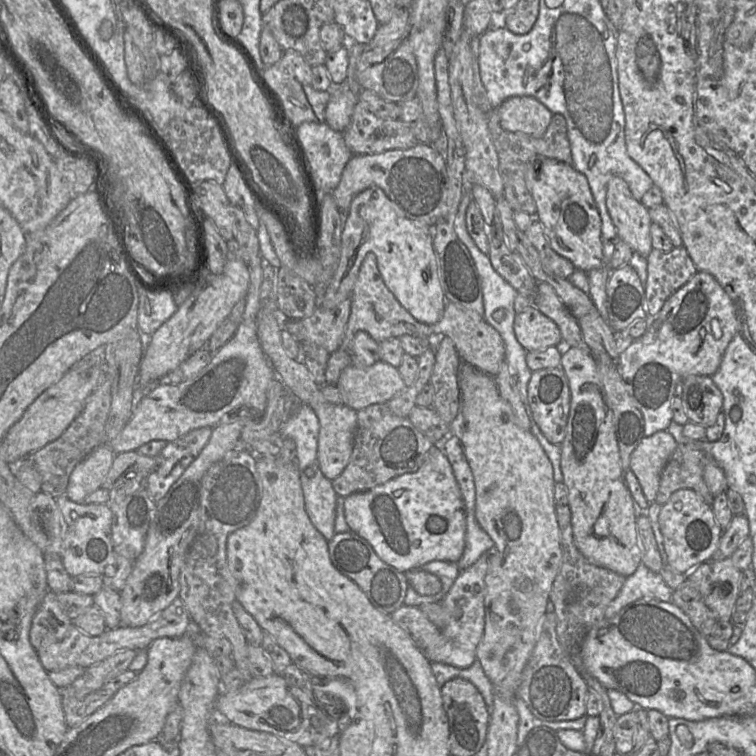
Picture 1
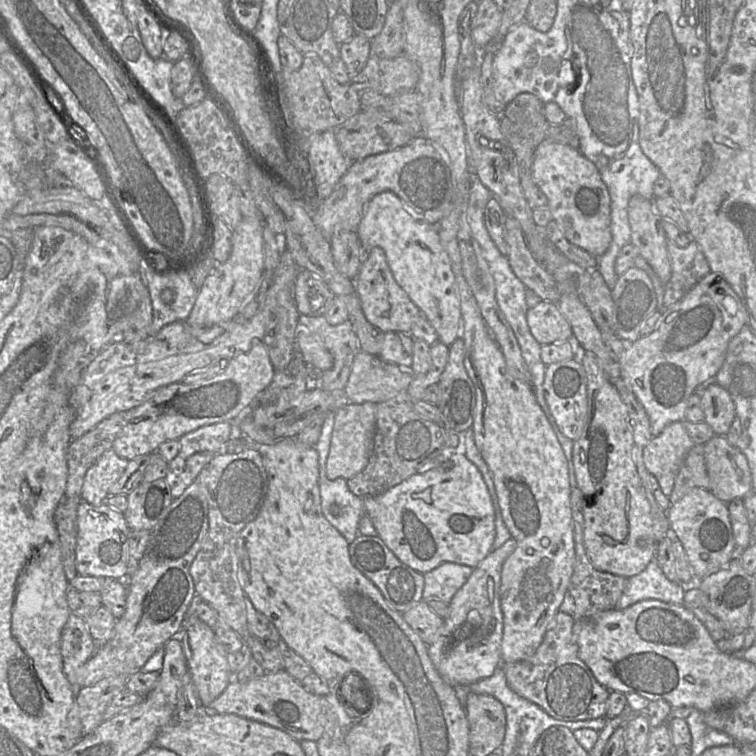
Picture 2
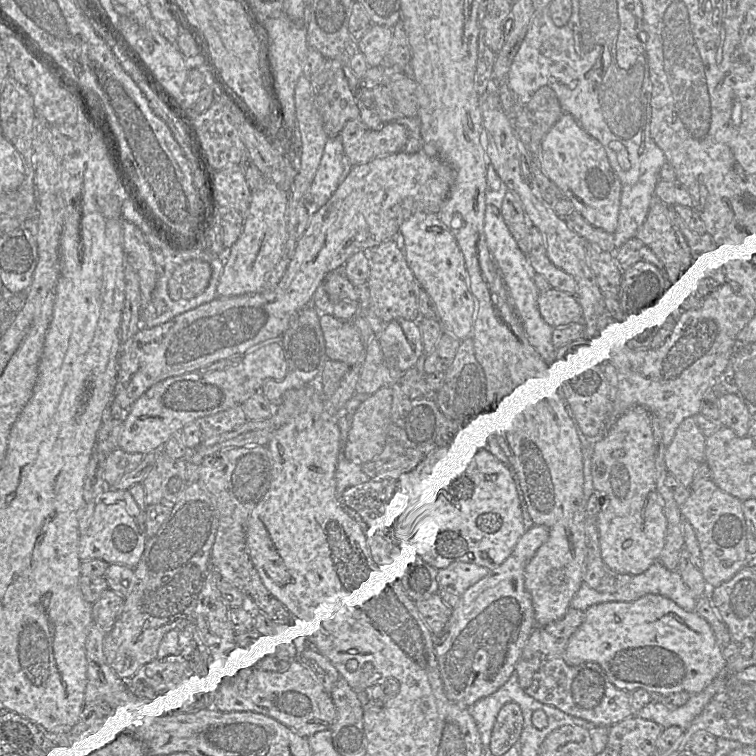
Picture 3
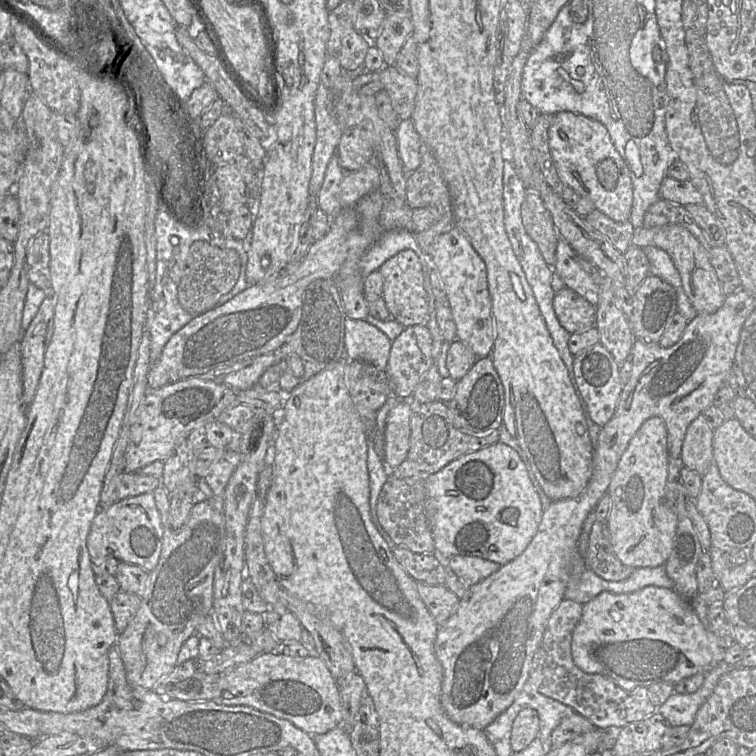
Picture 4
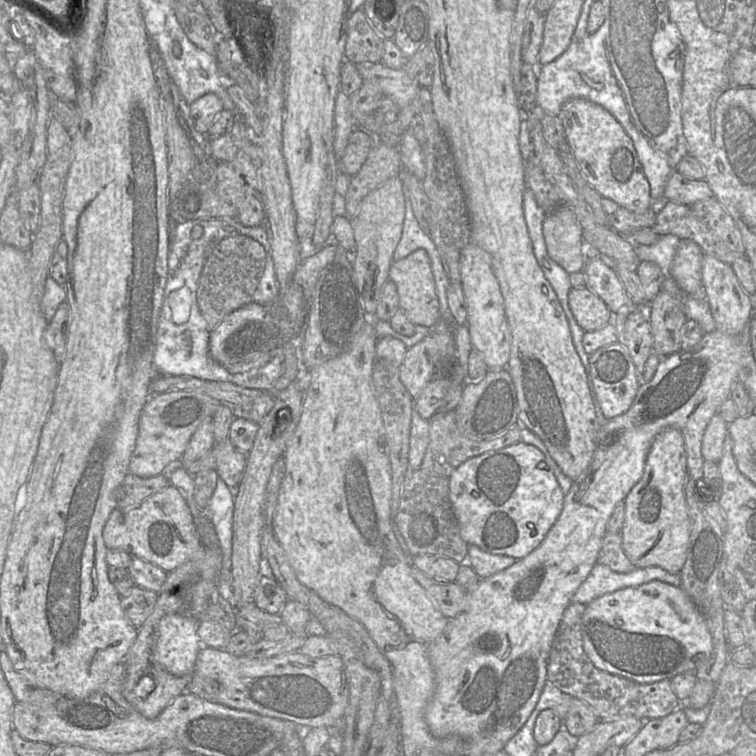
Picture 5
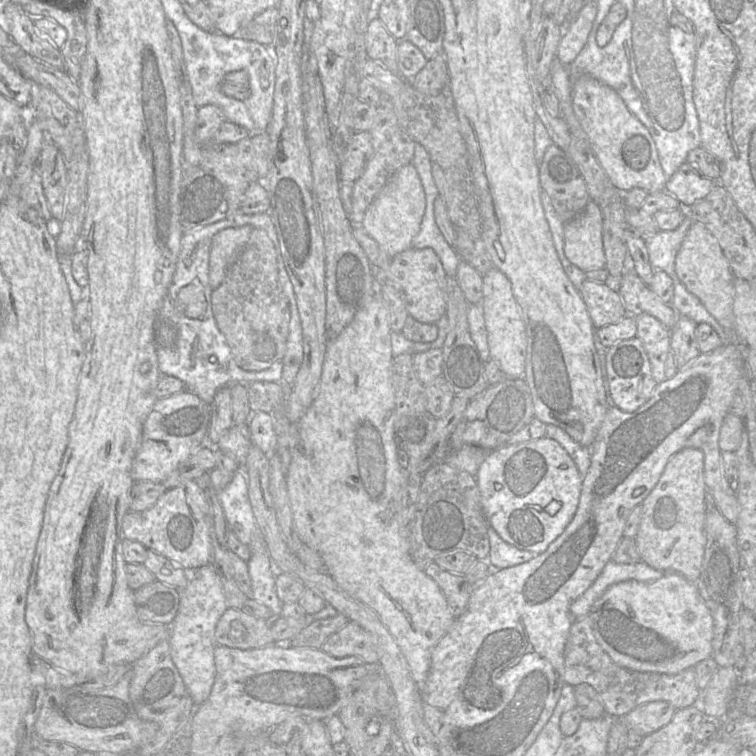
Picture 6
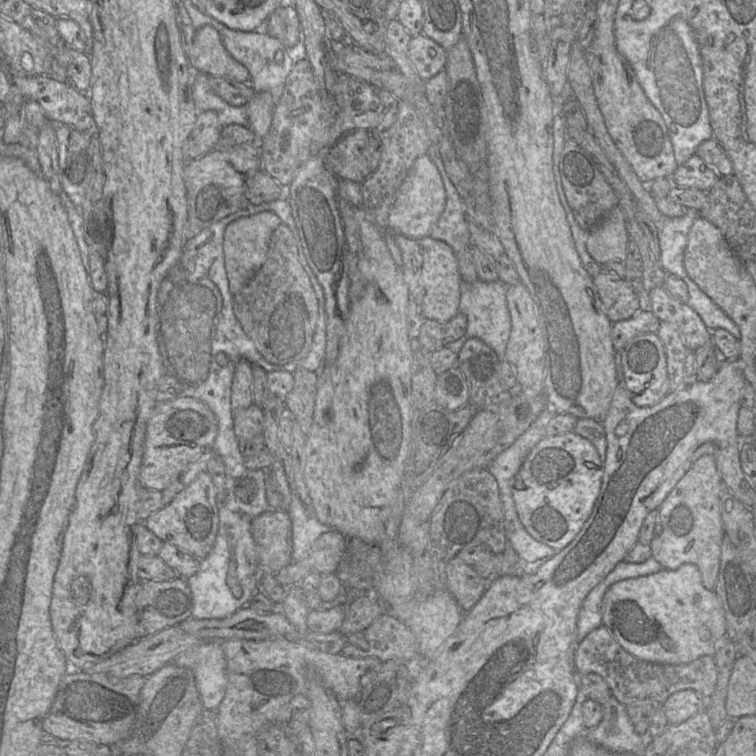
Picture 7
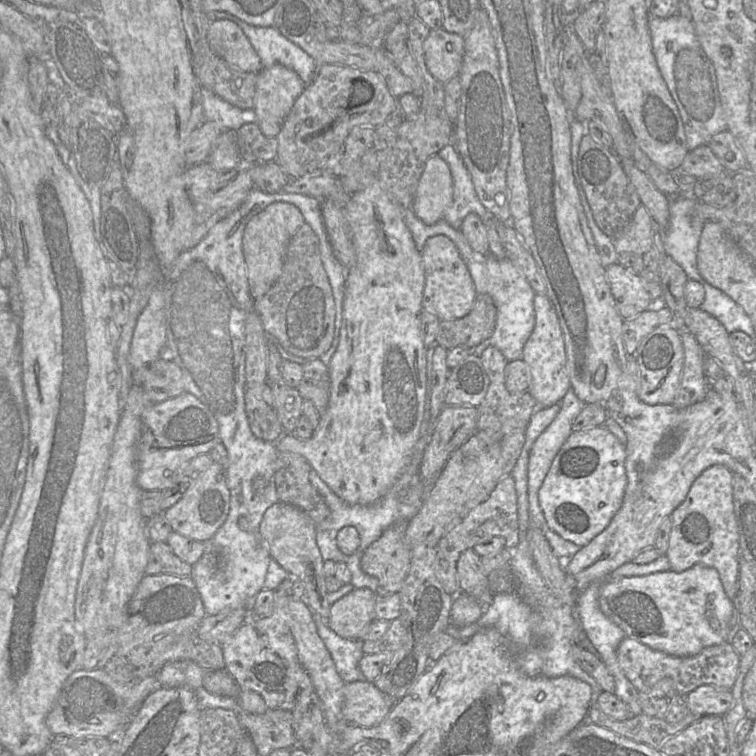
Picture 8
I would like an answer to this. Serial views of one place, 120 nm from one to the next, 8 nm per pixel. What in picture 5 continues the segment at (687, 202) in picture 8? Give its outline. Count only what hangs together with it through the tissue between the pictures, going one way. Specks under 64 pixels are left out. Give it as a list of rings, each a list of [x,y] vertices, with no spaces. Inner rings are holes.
[[[663,235],[651,245],[636,246],[636,254],[641,261],[655,263],[664,275],[664,282],[670,276],[670,267],[678,251],[680,239],[673,235]]]

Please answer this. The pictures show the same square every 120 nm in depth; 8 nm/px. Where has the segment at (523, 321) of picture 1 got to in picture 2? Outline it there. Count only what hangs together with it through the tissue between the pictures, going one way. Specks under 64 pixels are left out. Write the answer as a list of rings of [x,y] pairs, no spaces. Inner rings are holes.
[[[541,301],[527,312],[527,324],[532,336],[544,346],[572,338],[572,328],[556,302]]]

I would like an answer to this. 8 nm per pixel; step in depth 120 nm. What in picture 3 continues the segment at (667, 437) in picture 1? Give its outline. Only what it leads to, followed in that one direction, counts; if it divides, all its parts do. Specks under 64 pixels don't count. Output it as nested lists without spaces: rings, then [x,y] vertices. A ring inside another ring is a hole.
[[[693,416],[685,418],[665,452],[668,473],[690,486],[698,468],[706,462],[706,440]]]

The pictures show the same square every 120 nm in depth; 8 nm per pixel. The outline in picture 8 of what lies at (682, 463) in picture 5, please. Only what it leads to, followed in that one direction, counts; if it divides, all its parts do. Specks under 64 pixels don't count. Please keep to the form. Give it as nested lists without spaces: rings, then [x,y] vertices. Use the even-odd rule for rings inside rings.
[[[720,464],[707,468],[699,475],[693,482],[685,500],[670,515],[672,529],[669,546],[665,553],[671,570],[675,572],[686,571],[695,564],[716,569],[731,601],[736,599],[739,579],[739,534],[733,505],[733,478],[734,474],[726,466]]]

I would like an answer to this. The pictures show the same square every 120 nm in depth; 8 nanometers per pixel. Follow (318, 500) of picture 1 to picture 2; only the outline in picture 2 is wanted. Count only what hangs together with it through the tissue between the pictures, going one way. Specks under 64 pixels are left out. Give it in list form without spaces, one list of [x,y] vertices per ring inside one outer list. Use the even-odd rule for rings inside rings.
[[[319,468],[321,510],[328,522],[350,543],[361,534],[359,520],[363,515],[363,498],[354,495],[344,478],[330,479],[326,469]]]

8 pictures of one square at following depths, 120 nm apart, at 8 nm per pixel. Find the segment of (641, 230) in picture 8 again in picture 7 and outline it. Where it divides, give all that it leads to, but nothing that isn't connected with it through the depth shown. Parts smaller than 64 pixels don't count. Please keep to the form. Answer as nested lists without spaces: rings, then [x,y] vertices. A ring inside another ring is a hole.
[[[616,206],[589,230],[586,250],[595,262],[602,265],[610,261],[624,261],[629,241],[624,212]]]

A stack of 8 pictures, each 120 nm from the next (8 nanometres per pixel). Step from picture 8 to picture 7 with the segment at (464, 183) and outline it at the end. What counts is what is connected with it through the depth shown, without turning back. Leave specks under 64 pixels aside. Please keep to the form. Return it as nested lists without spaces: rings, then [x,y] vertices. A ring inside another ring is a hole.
[[[431,145],[426,154],[438,168],[446,191],[446,206],[429,235],[448,244],[455,253],[469,245],[469,221],[466,215],[465,204],[457,189],[448,178],[439,149]]]

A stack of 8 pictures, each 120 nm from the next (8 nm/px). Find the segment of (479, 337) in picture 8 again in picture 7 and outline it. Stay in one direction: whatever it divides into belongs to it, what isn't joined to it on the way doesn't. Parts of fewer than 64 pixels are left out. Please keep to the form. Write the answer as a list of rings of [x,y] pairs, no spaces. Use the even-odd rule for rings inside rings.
[[[459,313],[447,322],[436,322],[426,319],[421,326],[417,341],[422,349],[435,351],[445,348],[466,335],[467,317]]]

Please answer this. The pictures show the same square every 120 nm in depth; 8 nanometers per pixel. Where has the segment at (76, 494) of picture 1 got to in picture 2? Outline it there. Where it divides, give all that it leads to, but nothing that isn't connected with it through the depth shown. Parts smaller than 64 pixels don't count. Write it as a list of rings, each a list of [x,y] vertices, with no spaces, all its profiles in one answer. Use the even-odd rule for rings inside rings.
[[[113,449],[105,451],[85,474],[81,500],[92,505],[102,504],[128,463],[129,460],[118,456]]]

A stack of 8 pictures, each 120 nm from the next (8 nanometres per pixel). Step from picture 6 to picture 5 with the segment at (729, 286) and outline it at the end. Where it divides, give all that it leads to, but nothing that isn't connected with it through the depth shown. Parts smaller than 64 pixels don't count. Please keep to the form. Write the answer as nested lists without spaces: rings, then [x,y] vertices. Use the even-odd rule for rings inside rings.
[[[681,240],[670,267],[670,277],[682,291],[699,300],[706,300],[706,292],[702,283],[704,255],[704,251],[695,241]]]

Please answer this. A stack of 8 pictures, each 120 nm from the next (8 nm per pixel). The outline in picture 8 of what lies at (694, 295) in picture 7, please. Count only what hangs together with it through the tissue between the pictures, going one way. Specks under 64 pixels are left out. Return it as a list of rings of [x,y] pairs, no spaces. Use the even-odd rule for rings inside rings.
[[[703,284],[705,298],[700,309],[717,319],[730,332],[741,331],[754,338],[754,327],[745,310],[714,286]]]

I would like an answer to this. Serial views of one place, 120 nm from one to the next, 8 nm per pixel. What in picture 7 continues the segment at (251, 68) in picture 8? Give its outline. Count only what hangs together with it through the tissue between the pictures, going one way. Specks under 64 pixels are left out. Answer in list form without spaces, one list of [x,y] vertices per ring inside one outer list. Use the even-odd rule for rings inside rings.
[[[212,26],[196,30],[189,51],[189,60],[197,72],[227,77],[238,82],[249,82],[248,69],[228,53],[218,31]]]

